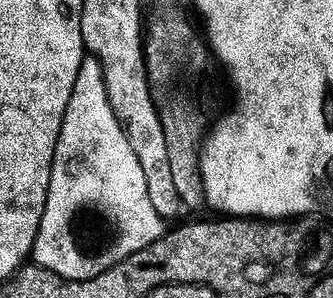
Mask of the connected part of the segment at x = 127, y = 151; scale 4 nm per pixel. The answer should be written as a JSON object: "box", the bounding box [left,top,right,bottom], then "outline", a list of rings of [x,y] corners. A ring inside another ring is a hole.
{"box":[33,54,168,281],"outline":[[[91,54],[85,55],[82,69],[78,72],[78,79],[74,84],[74,93],[70,96],[70,103],[66,108],[66,118],[63,119],[62,134],[59,135],[58,146],[55,148],[54,166],[51,168],[50,190],[47,194],[47,204],[43,212],[42,222],[40,223],[38,238],[33,248],[33,261],[37,267],[50,270],[68,281],[92,280],[96,276],[101,276],[105,270],[115,265],[116,254],[86,255],[78,250],[75,238],[75,218],[77,213],[87,209],[90,205],[99,206],[103,203],[118,203],[124,207],[124,214],[142,214],[142,224],[140,218],[136,218],[136,224],[130,220],[124,220],[124,248],[126,252],[134,246],[138,252],[140,238],[142,247],[152,245],[158,238],[165,235],[168,231],[166,220],[161,217],[148,194],[148,182],[144,169],[140,165],[138,156],[134,153],[132,145],[127,138],[127,134],[121,125],[120,119],[114,114],[113,107],[110,106],[109,96],[106,94],[104,70],[101,68],[100,61]]]}

